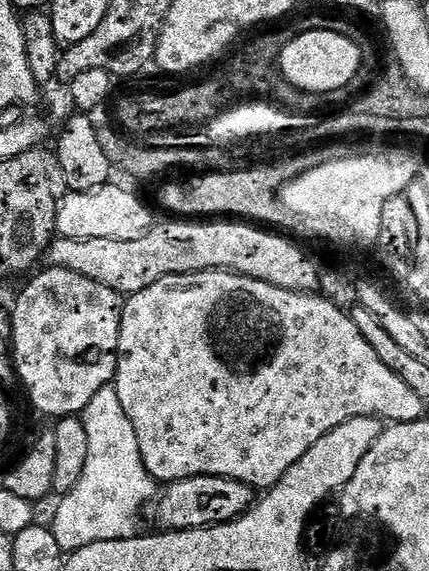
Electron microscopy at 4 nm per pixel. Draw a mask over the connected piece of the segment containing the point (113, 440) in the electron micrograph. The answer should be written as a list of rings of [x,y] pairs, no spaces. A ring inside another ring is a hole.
[[[116,387],[99,390],[99,394],[87,402],[83,419],[87,430],[87,466],[83,466],[79,486],[60,497],[61,505],[51,521],[55,542],[59,542],[66,554],[95,542],[129,540],[138,535],[141,507],[148,505],[159,492],[158,481],[153,479],[147,466],[143,466],[135,426],[131,426],[131,418],[123,414]]]

